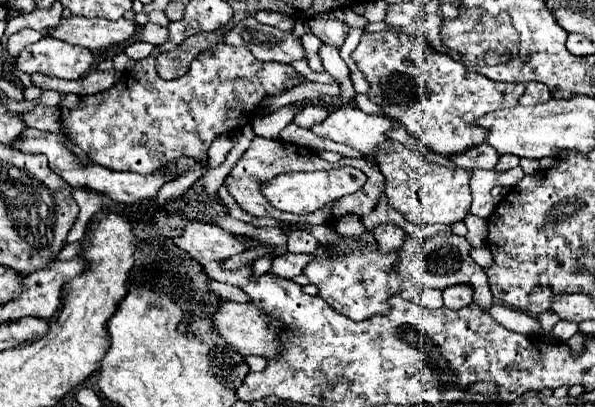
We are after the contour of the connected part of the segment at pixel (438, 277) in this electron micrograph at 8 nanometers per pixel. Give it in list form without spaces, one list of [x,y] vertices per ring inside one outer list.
[[[435,234],[435,236],[429,236],[421,244],[421,252],[425,256],[427,270],[423,272],[423,276],[419,280],[421,280],[421,286],[425,286],[425,288],[437,288],[437,290],[445,290],[447,286],[453,286],[453,284],[467,284],[467,286],[473,288],[473,302],[481,310],[489,310],[491,304],[493,304],[493,294],[489,292],[489,282],[485,280],[485,274],[471,260],[469,250],[471,250],[471,244],[463,236],[453,236],[453,234]]]

